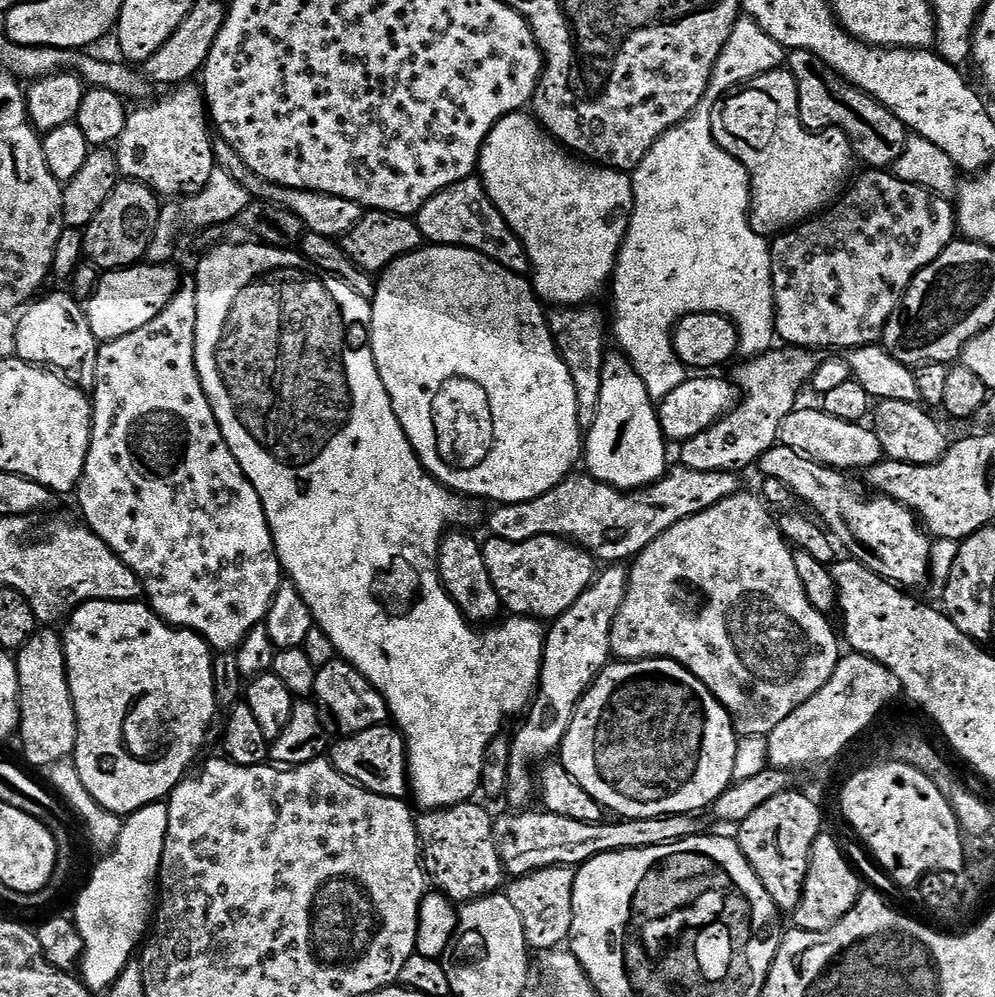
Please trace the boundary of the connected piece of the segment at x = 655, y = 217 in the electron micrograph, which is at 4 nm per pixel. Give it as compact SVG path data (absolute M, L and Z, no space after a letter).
M747 14L741 15L734 26L734 30L730 34L730 38L726 42L726 46L722 50L722 54L718 58L718 62L714 66L714 74L710 78L710 86L706 90L706 94L702 98L700 105L679 126L670 129L666 134L662 134L662 138L658 138L658 142L654 142L650 154L646 154L646 158L642 158L642 162L636 167L635 172L631 173L632 189L634 190L632 217L630 218L628 233L624 236L624 244L620 247L620 256L616 260L616 271L612 273L612 279L610 281L612 300L616 303L614 340L615 343L616 340L620 343L617 344L619 349L634 368L638 370L638 376L642 378L642 383L645 384L646 390L654 402L664 400L666 394L670 394L670 390L675 390L676 387L682 386L682 382L686 379L684 363L678 358L676 347L672 344L672 333L677 322L683 316L689 316L691 312L717 312L723 316L729 316L736 323L737 330L740 331L739 355L741 357L744 356L744 358L761 356L763 352L767 352L773 347L772 340L775 341L777 339L776 299L774 298L774 286L772 285L772 250L769 241L765 237L759 236L750 226L748 210L752 199L752 185L748 179L748 172L729 152L722 150L718 146L718 142L712 133L712 113L717 107L718 101L725 94L747 84L749 80L758 78L762 74L779 72L785 67L785 64L786 49L778 42L774 42L774 38L770 38L770 34L766 34L766 30L762 30L762 26L758 26L758 22L754 22L754 18L750 18Z

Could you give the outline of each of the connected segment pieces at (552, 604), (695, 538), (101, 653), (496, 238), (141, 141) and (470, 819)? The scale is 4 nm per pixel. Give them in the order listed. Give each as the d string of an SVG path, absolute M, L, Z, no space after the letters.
M489 535L483 541L484 561L486 570L490 570L490 582L494 582L494 590L498 590L498 598L509 613L518 616L539 618L544 622L551 622L562 615L582 594L598 575L598 561L591 552L574 544L570 540L562 540L559 536L543 536L530 538L526 542L506 542L502 538Z
M741 490L736 495L670 526L670 530L654 538L654 542L650 542L650 546L646 546L646 550L642 550L639 556L631 561L628 589L622 606L616 612L610 634L612 656L617 661L655 660L657 658L673 660L681 664L686 671L696 675L715 694L716 701L730 714L732 727L741 737L767 737L768 733L774 730L774 726L778 726L778 722L790 718L795 708L802 706L802 702L806 702L815 692L822 690L822 686L826 686L830 674L834 674L836 664L842 655L837 629L835 632L828 625L829 617L818 611L810 602L810 598L806 598L802 578L798 578L798 570L794 570L793 549L785 540L784 535L780 533L777 517L775 515L772 517L772 512L773 509L759 495L751 496L747 490Z
M91 600L68 617L66 627L68 629L63 629L62 639L68 663L68 685L76 711L76 751L74 753L76 769L82 778L82 786L90 790L92 797L107 812L115 812L117 816L127 818L132 813L151 804L161 803L171 796L172 791L180 785L180 781L189 775L188 767L191 766L192 759L199 754L200 747L206 744L212 716L217 713L214 702L214 674L212 673L214 652L197 632L191 632L188 628L173 628L144 602Z
M479 178L459 180L446 186L420 207L414 219L429 245L449 244L455 248L481 252L483 256L489 256L491 260L506 266L506 270L519 276L528 276L532 271L532 263L518 234L510 230L506 218L502 218L502 214L488 197L483 180Z
M189 82L179 85L173 92L176 92L173 96L168 96L157 104L149 103L147 106L137 107L140 108L137 112L136 109L129 111L126 130L122 130L120 139L114 145L121 177L137 180L138 183L144 184L164 198L199 194L208 183L211 172L218 166L212 149L214 136L210 131L210 120L206 115L206 101L201 89L195 83Z
M469 802L455 804L449 808L424 810L415 817L416 836L420 840L420 859L427 879L431 883L433 880L440 887L437 889L453 902L467 902L483 896L491 896L499 893L506 884L504 863L498 854L498 846L494 842L493 813L488 813L482 805L476 803Z

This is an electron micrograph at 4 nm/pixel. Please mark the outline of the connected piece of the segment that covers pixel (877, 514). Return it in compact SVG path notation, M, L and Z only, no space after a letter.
M781 443L762 454L758 461L759 468L761 477L784 482L796 500L798 498L812 504L819 519L833 533L848 531L849 538L860 551L857 552L859 560L883 580L891 580L905 590L916 590L912 588L929 579L933 541L916 513L906 505L879 494L873 495L871 500L863 483L860 485L848 480L850 476L847 471L828 467Z

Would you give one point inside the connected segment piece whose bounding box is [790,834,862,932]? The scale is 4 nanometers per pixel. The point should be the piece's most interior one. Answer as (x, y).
(831, 888)

